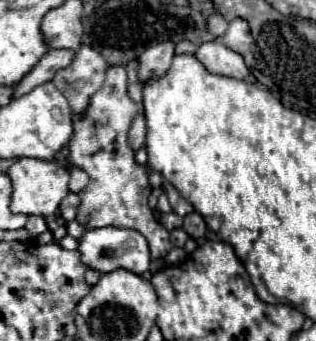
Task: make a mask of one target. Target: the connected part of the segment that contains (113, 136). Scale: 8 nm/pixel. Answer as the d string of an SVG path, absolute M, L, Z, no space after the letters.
M109 66L105 82L95 96L91 96L87 112L75 120L75 136L69 144L67 162L83 168L89 174L89 184L79 192L81 204L77 208L77 222L87 230L101 226L131 228L147 238L151 258L165 258L171 250L169 232L155 218L147 204L151 186L145 168L135 162L135 152L127 142L127 132L137 116L139 106L127 96L127 72L123 66Z

